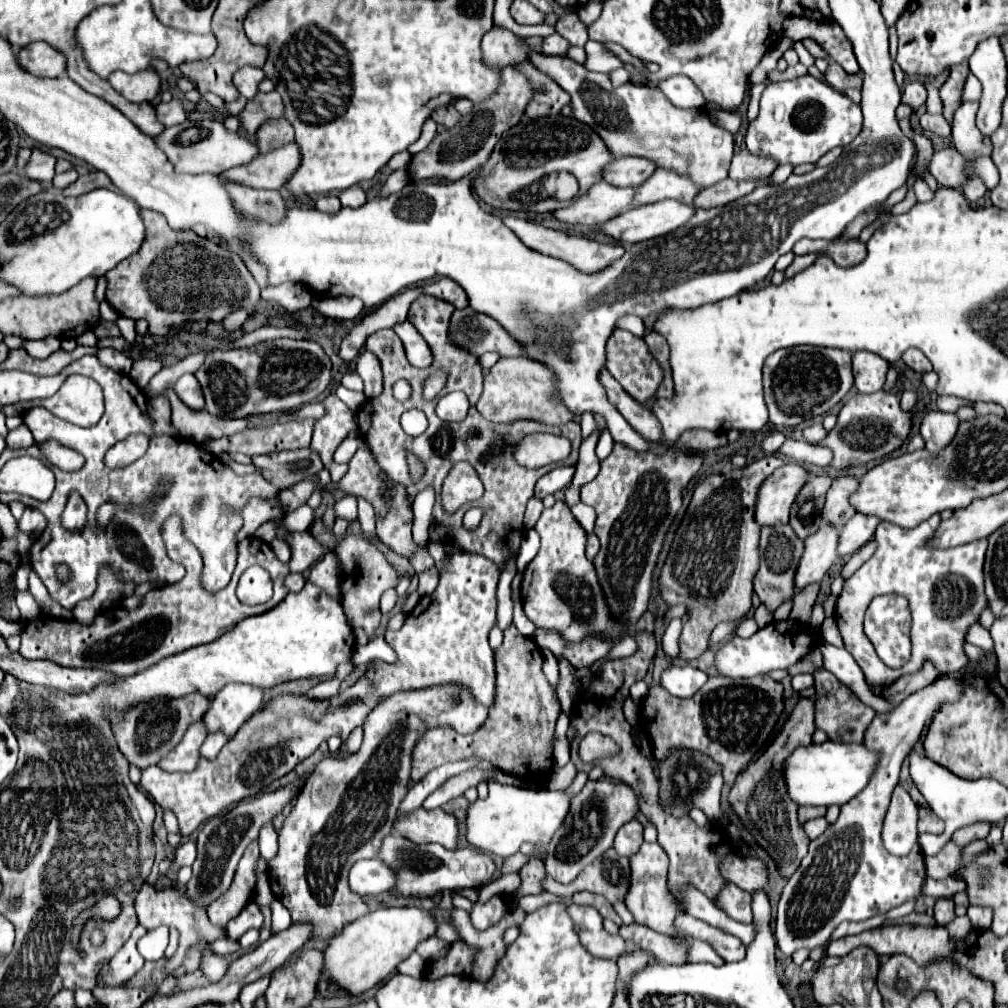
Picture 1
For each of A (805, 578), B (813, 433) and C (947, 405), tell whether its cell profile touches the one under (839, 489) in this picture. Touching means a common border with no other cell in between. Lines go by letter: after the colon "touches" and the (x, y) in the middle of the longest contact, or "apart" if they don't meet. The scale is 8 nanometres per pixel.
A: touches (832, 524)
B: apart
C: apart

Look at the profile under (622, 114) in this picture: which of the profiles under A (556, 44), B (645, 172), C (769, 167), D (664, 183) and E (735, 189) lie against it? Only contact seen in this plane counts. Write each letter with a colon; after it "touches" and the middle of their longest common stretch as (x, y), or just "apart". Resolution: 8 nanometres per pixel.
A: touches (554, 55)
B: touches (640, 157)
C: touches (730, 164)
D: touches (683, 174)
E: touches (715, 183)

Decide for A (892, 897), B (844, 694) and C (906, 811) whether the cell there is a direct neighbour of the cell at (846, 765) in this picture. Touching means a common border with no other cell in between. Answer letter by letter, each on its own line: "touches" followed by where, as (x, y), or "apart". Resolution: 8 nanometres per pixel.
A: touches (871, 775)
B: touches (845, 741)
C: apart

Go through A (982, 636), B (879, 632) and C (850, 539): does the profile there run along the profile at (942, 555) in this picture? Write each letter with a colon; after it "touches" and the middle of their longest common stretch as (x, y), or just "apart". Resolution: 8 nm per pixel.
A: touches (967, 629)
B: touches (909, 630)
C: touches (875, 529)

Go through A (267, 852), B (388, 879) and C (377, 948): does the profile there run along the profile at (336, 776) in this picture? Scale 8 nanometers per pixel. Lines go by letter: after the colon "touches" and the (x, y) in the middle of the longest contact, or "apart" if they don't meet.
A: touches (277, 848)
B: touches (350, 870)
C: touches (354, 920)

